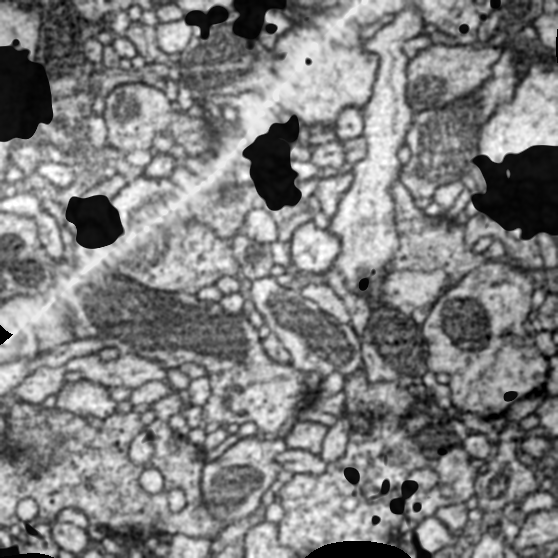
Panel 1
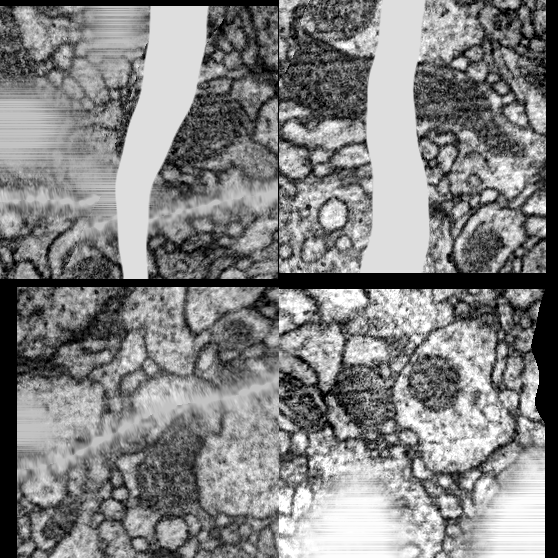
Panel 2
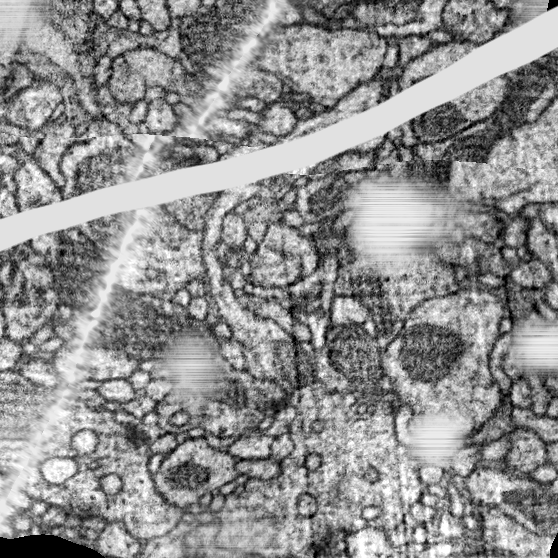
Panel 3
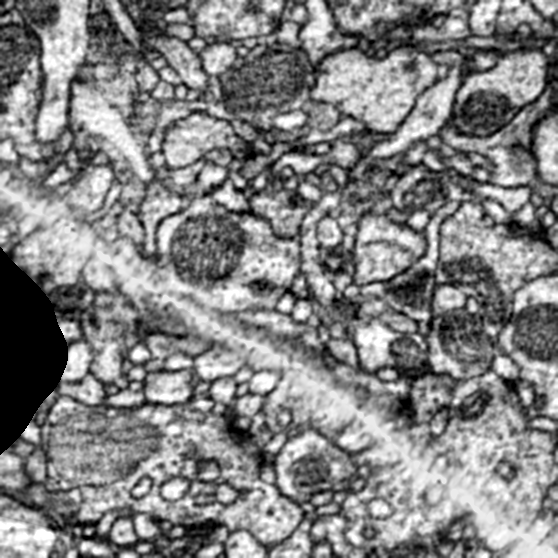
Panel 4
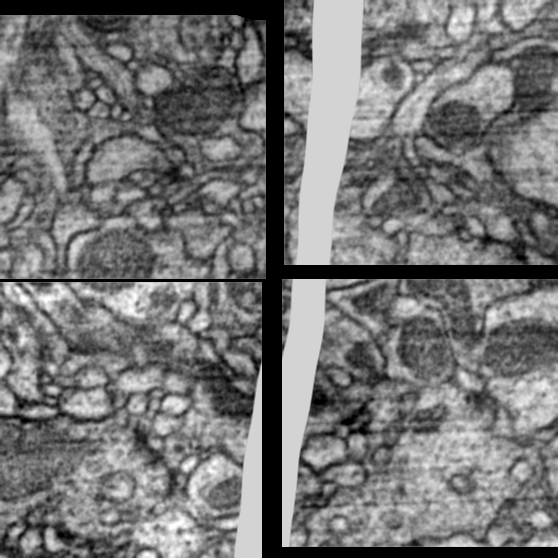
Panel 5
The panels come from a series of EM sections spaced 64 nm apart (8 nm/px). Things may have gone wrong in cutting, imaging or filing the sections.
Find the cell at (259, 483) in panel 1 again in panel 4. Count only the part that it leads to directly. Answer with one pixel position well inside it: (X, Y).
(308, 461)

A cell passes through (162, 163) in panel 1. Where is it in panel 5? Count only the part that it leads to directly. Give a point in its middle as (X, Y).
(127, 194)

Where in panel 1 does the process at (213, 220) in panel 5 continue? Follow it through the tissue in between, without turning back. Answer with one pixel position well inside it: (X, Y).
(226, 213)

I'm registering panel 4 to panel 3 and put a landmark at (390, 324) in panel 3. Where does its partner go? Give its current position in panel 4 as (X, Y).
(497, 308)

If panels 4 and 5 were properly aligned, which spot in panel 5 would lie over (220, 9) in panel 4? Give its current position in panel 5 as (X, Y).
(160, 32)

